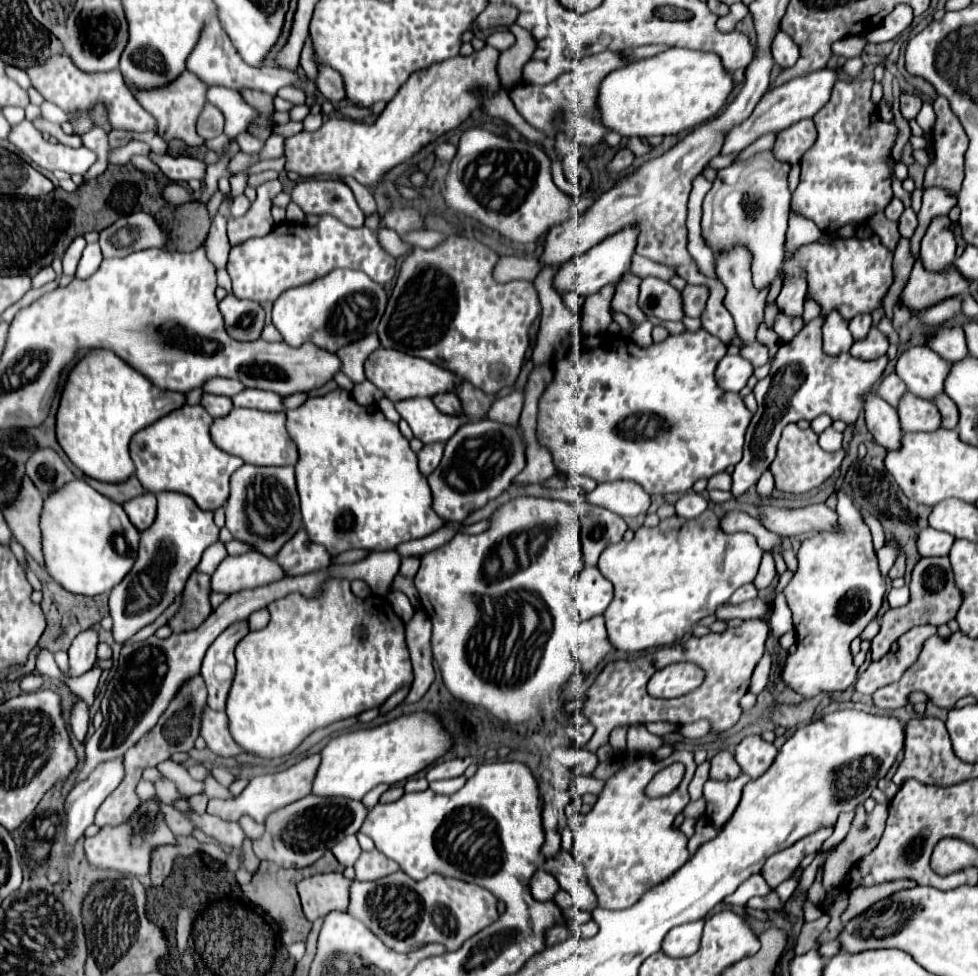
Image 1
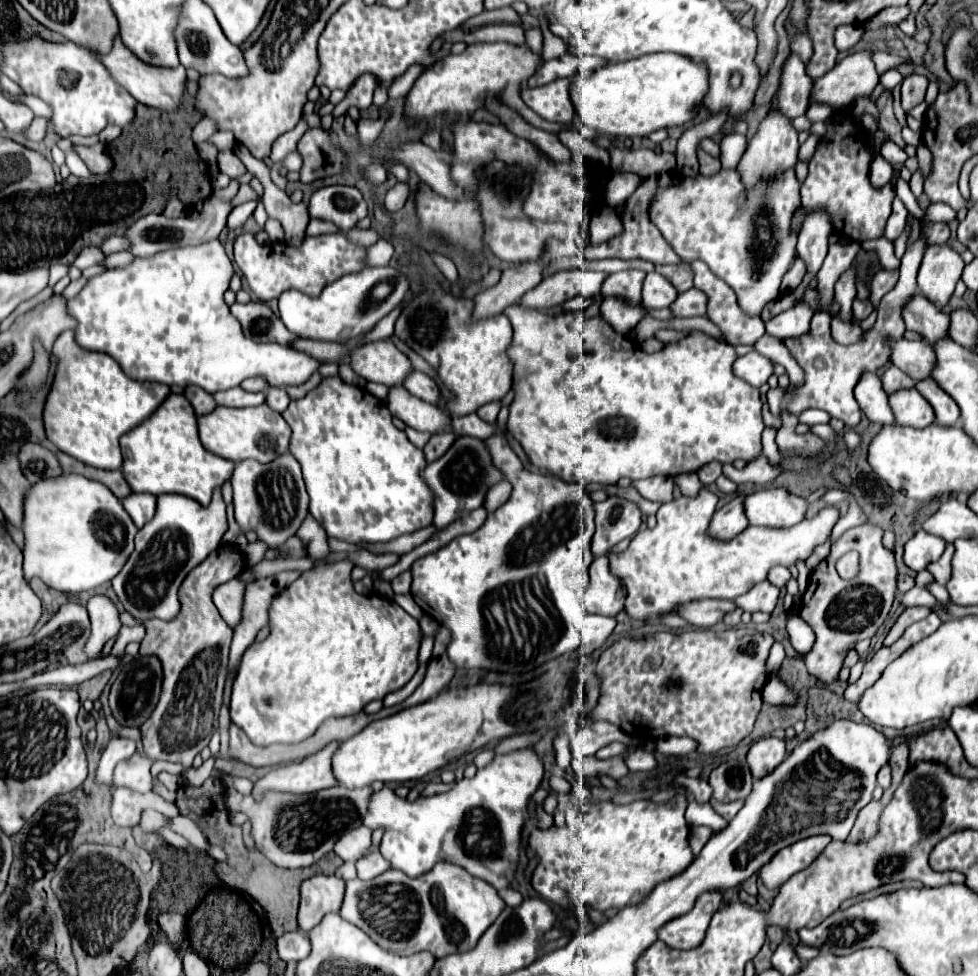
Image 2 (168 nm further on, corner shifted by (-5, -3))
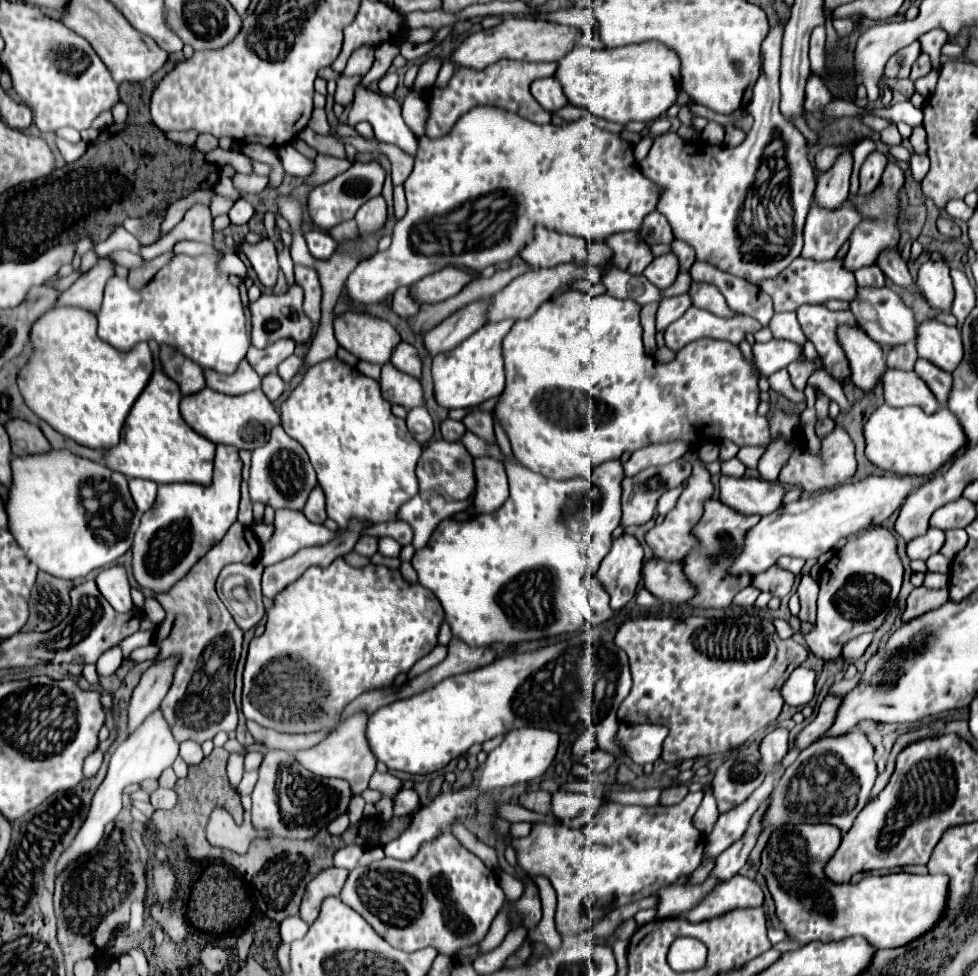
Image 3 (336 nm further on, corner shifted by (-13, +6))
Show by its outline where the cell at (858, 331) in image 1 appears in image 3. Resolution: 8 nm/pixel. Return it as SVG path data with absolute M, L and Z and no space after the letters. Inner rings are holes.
M874 266L874 268L862 268L858 272L854 272L856 280L858 280L858 286L882 286L884 284L884 272Z

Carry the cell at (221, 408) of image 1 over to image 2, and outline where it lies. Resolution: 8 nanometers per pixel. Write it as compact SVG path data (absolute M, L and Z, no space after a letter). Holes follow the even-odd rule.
M190 387L190 389L184 391L184 395L186 395L186 399L190 399L190 403L192 403L192 407L194 407L194 411L198 415L206 415L206 413L210 413L210 411L214 411L218 407L214 397L210 393L206 393L204 389Z

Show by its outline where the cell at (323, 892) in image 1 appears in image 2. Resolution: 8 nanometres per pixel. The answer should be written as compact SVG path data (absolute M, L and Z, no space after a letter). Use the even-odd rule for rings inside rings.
M316 875L300 887L300 913L298 925L302 931L312 931L324 915L338 913L344 897L344 881L338 877Z

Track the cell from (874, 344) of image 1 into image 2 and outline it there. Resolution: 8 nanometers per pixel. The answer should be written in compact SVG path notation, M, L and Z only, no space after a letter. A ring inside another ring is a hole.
M832 319L832 337L842 345L852 345L862 341L862 329L854 323L842 323L840 319Z

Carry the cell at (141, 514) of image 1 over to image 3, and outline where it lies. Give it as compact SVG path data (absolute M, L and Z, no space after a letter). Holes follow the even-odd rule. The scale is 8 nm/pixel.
M130 480L130 492L132 492L132 498L136 502L136 508L140 512L146 512L152 508L154 504L154 498L156 498L156 486L154 482L150 480Z

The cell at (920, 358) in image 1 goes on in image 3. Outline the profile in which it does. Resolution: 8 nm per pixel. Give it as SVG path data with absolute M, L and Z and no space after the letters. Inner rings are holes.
M884 286L884 288L858 288L858 300L850 302L850 310L856 316L858 326L878 344L898 346L908 340L916 340L916 320L912 310L900 300L900 296Z

